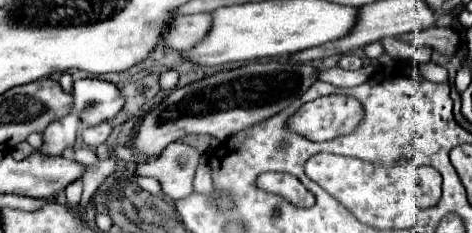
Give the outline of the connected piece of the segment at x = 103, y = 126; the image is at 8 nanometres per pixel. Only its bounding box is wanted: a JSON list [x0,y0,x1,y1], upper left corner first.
[81,122,113,148]

